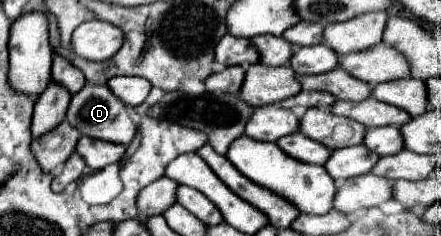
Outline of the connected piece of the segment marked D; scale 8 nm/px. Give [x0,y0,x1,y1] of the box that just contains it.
[67,83,137,145]

